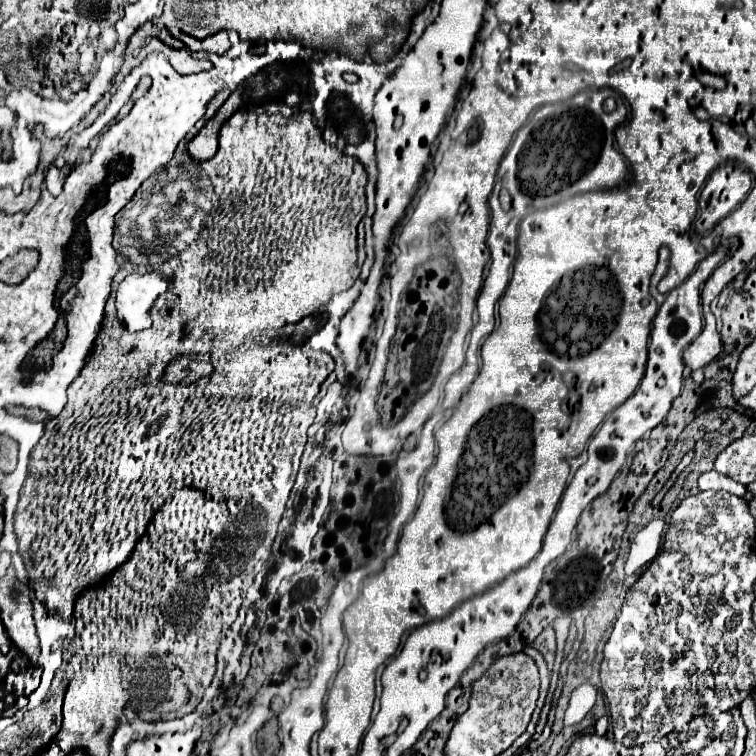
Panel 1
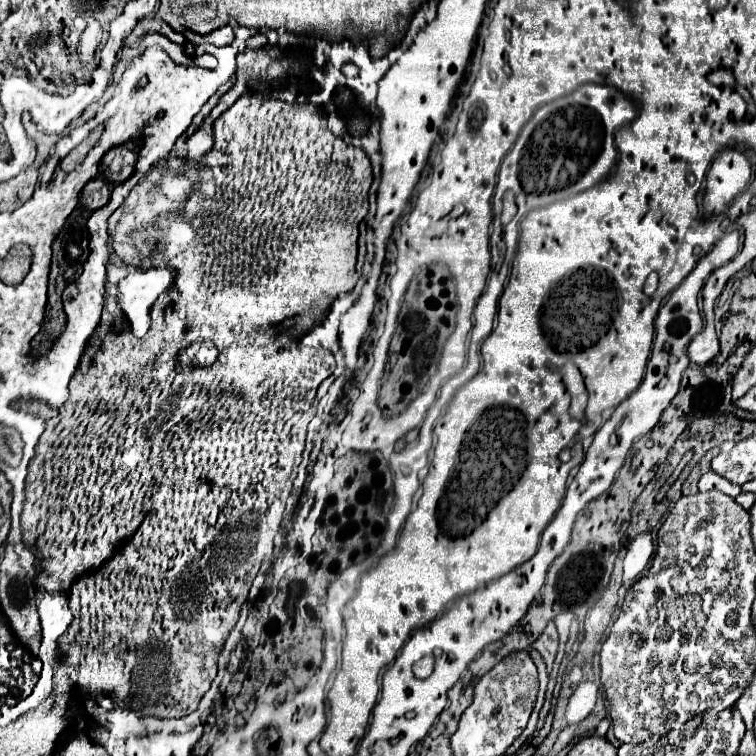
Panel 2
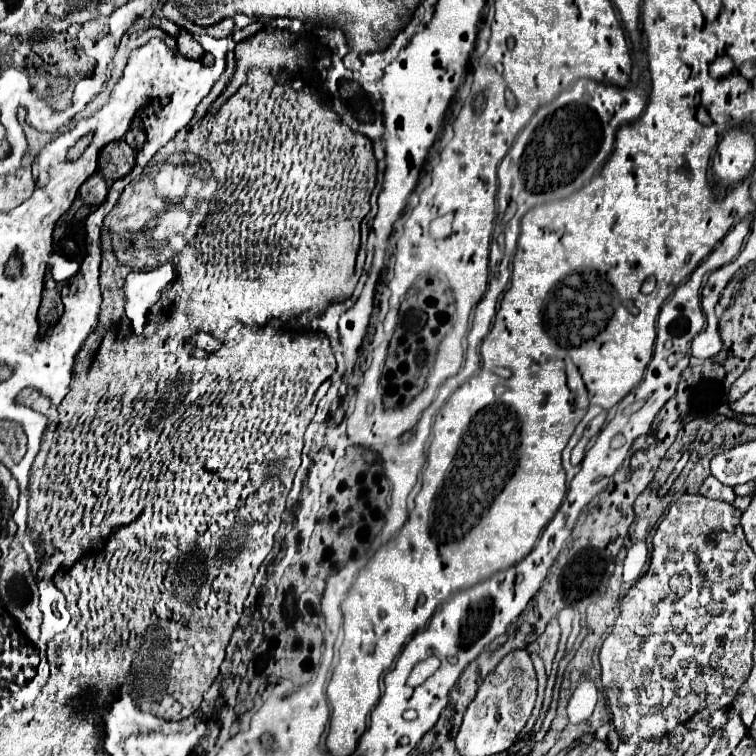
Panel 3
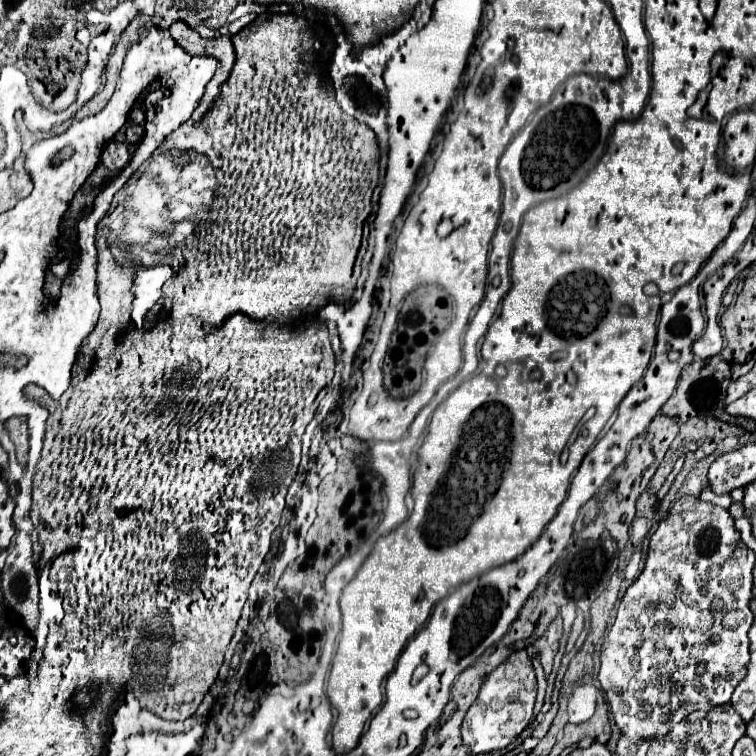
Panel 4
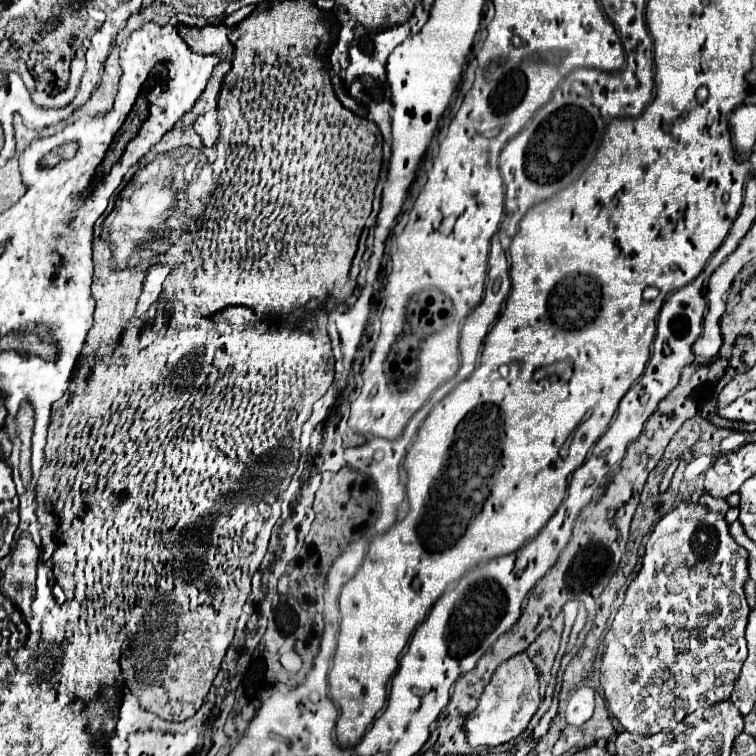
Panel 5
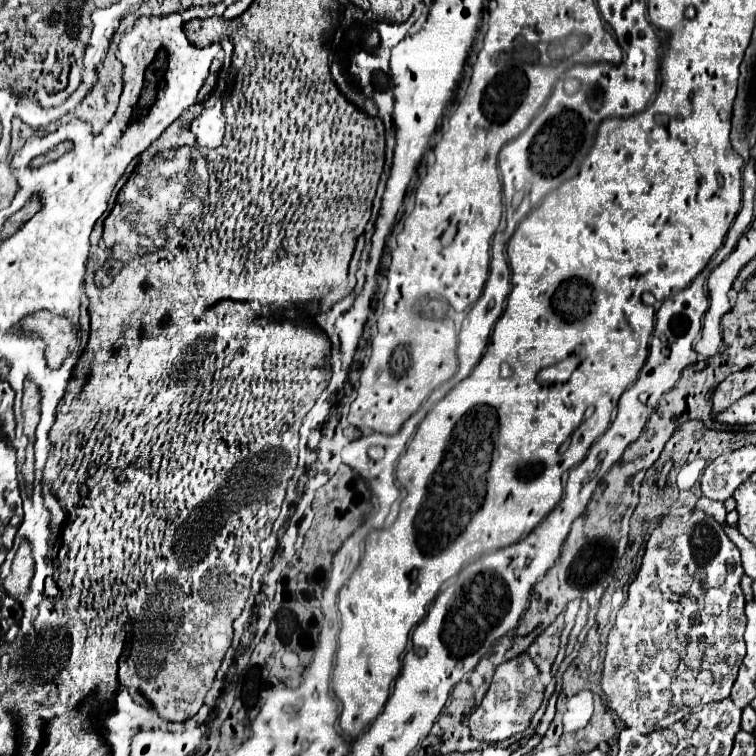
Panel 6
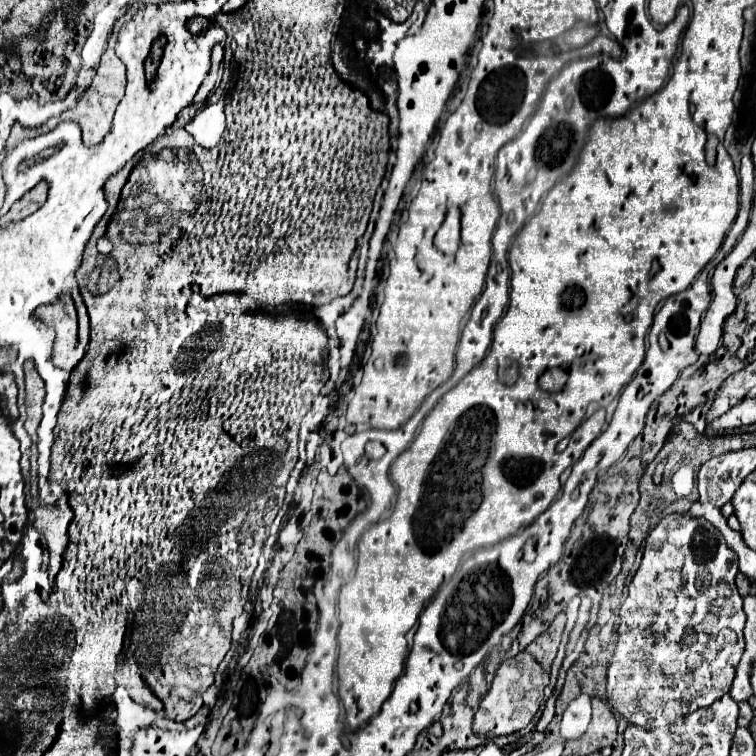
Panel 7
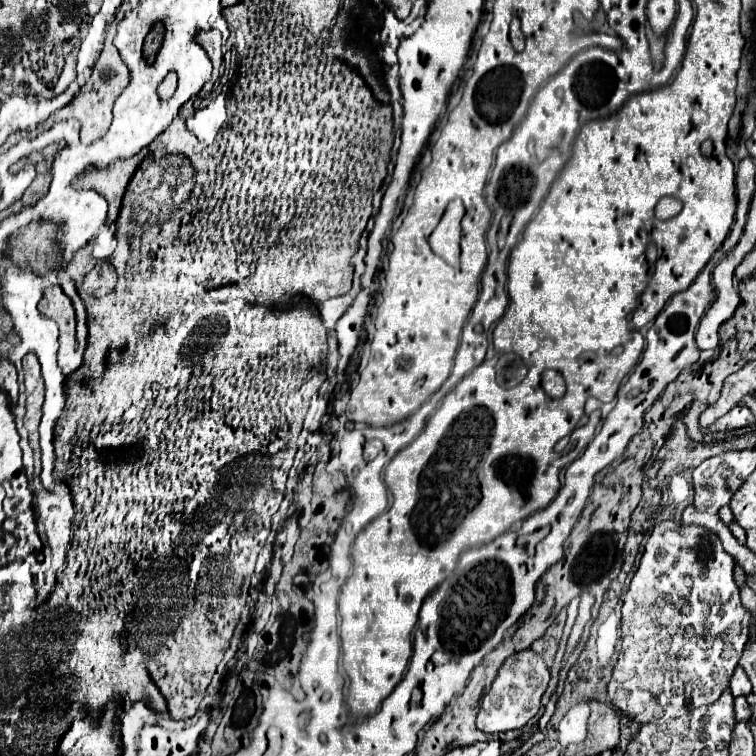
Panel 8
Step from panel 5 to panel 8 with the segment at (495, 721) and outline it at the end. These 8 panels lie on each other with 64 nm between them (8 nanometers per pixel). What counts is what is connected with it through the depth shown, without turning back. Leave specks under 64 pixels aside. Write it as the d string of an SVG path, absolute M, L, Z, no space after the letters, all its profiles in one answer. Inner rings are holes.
M522 650L506 658L498 670L496 680L492 682L490 692L482 700L482 708L476 720L478 730L486 734L500 734L500 732L508 732L508 730L526 726L528 720L536 716L536 712L540 710L540 698L544 690L548 688L548 682L550 682L550 672L544 660L532 650Z

